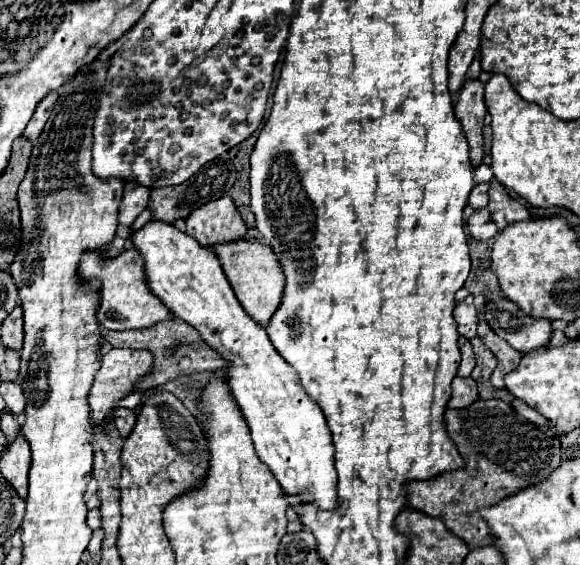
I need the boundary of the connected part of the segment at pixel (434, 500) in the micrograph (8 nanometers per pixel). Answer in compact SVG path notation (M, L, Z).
M477 399L469 409L447 409L445 427L453 443L463 443L459 447L465 467L451 473L441 473L429 481L409 483L409 507L423 511L429 517L441 517L447 529L461 537L471 549L491 545L495 535L489 525L481 517L471 515L519 493L521 489L545 481L563 461L559 437L551 433L549 427L523 419L509 403L501 399Z

